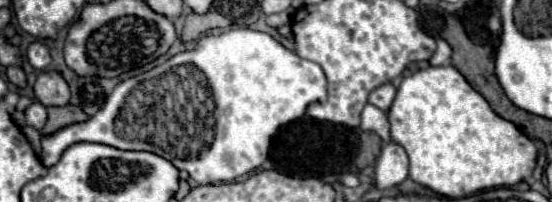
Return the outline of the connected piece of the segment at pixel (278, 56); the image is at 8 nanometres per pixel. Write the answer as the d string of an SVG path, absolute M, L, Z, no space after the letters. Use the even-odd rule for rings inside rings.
M236 29L236 31L226 31L226 33L220 33L220 35L206 35L204 37L204 71L198 67L198 73L184 73L184 53L178 53L174 57L170 57L166 63L162 63L160 67L148 71L148 73L142 73L138 77L130 77L122 83L118 83L112 91L112 95L108 97L108 101L104 103L104 107L92 115L88 121L84 123L74 123L74 125L68 125L64 129L58 129L56 133L52 135L42 135L42 151L40 151L40 159L46 167L52 167L54 163L58 163L58 159L62 157L62 153L74 145L74 143L80 143L80 141L90 141L90 143L104 143L104 145L110 145L110 147L116 147L116 149L124 149L124 151L150 151L150 153L158 153L160 157L168 159L172 165L176 165L180 171L188 171L188 175L198 183L198 185L208 185L208 183L216 183L216 181L232 181L232 179L238 179L254 169L258 169L269 154L270 137L278 131L278 127L294 121L294 119L300 119L308 107L308 103L314 103L314 101L324 101L326 99L326 77L324 77L324 71L320 65L312 63L312 61L306 61L306 59L300 59L294 51L286 49L284 45L280 45L276 39L272 39L268 33L260 33L260 31L252 31L252 29Z

